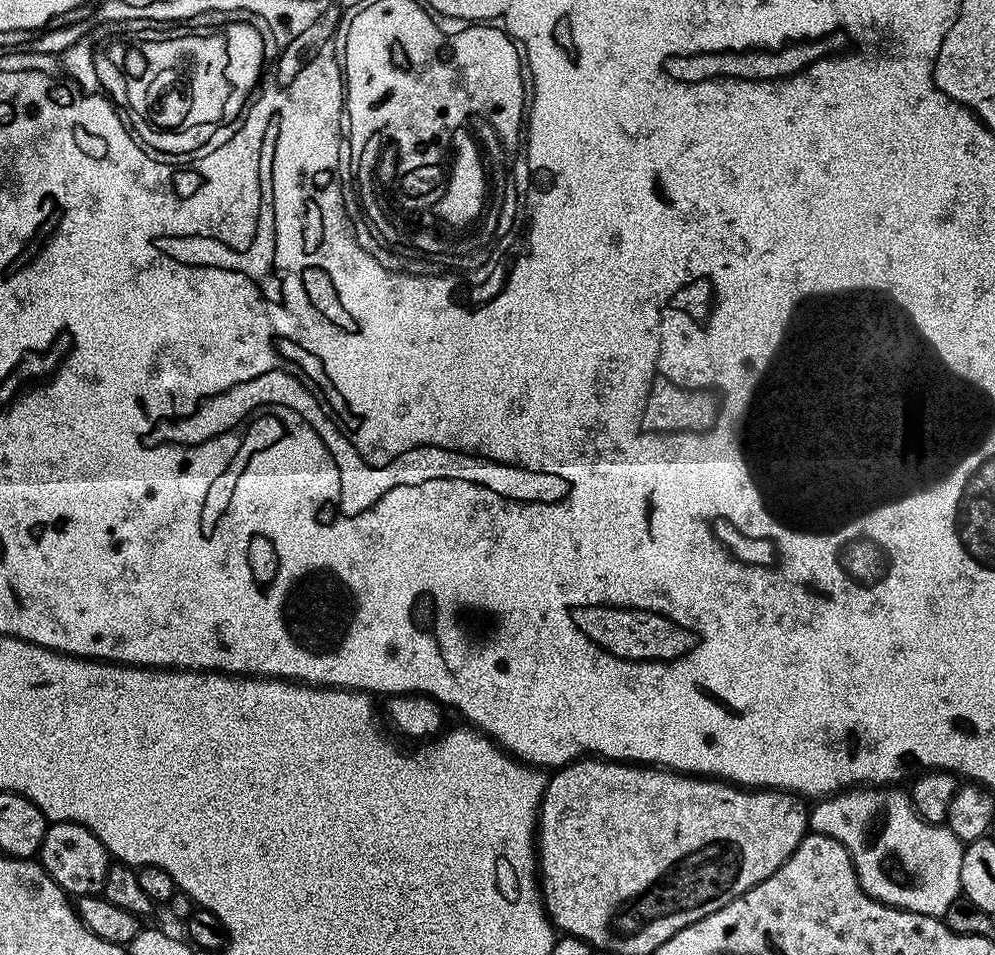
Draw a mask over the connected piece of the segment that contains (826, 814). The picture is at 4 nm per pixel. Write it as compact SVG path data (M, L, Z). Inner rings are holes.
M864 786L859 790L841 791L835 798L824 798L828 800L822 801L816 809L811 809L811 831L842 842L852 860L858 882L868 896L895 908L905 908L937 918L943 917L947 907L962 896L960 879L965 845L961 837L953 834L951 828L944 824L926 823L917 814L907 791L891 792L892 790L888 786Z

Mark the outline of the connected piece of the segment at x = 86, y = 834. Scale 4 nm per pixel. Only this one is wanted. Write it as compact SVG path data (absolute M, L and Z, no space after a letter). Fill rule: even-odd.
M61 820L49 823L42 838L38 862L69 897L79 898L103 893L106 874L114 860L107 846L89 828L81 824L72 824L69 820Z

